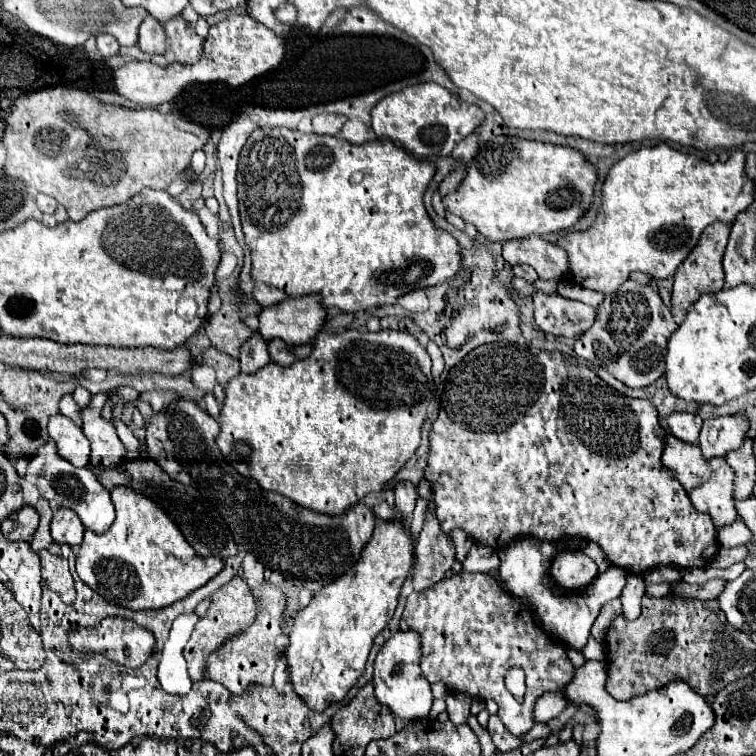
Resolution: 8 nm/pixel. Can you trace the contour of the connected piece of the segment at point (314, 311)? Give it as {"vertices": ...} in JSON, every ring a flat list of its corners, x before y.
{"vertices":[[315,294,285,298,279,304,263,308,257,318,257,332,263,340,281,338,285,344,303,344,321,330,325,308,319,304,319,298]]}

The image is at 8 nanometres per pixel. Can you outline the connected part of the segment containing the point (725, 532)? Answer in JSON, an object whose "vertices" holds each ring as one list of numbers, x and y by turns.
{"vertices":[[735,520,735,524,729,524,717,532,717,540,721,548,733,548,739,544,747,544,751,540,749,528,741,524,741,520]]}

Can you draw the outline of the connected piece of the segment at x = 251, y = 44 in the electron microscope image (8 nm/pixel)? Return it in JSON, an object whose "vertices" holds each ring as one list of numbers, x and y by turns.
{"vertices":[[231,14,219,24,209,28,209,40,205,40,203,56,197,64,169,64,167,68,159,68,153,62,127,62,113,70,113,92,127,98,139,106,159,106,163,102,171,102,183,90,191,88,193,84,209,84,209,82,223,82,229,86,241,86,261,76,269,70,275,70,283,60,285,40,277,36,273,30,257,24,249,14]]}

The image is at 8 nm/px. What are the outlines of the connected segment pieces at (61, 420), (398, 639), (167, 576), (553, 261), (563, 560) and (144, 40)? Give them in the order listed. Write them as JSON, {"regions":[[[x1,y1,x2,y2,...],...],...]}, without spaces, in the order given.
{"regions":[[[61,414,51,416,49,440,57,444,57,454,63,460,69,460,77,468,83,468,85,464,89,464,89,440,71,418]],[[399,630,395,632,381,648,381,652,375,658,375,698,379,704,387,706,395,716,405,720,419,720,427,718,431,710,431,686,423,678,419,668,421,658,421,636,413,630]],[[115,488,111,500,117,514,111,528,101,536,85,530,85,538,77,548,79,578,107,602,131,610,163,608,221,572,223,560,197,556,173,520,153,500,131,488]],[[539,236,505,242,503,258,511,266,529,264,541,280,561,280,567,274,567,254]],[[561,552,553,560,551,578,565,590,579,590,593,582,597,572,597,564,583,552]],[[147,16,139,28,139,48,145,54,165,54,167,52,167,36,163,32,161,22]]]}

